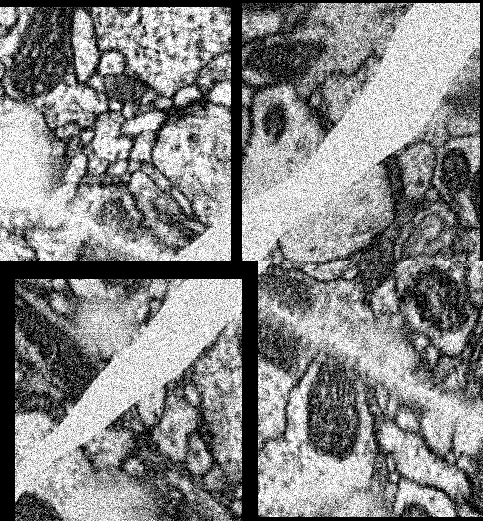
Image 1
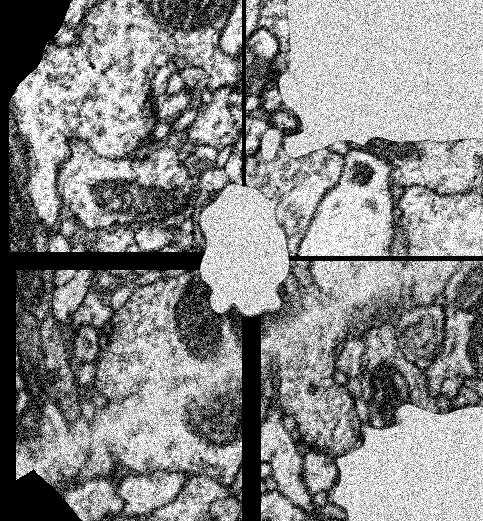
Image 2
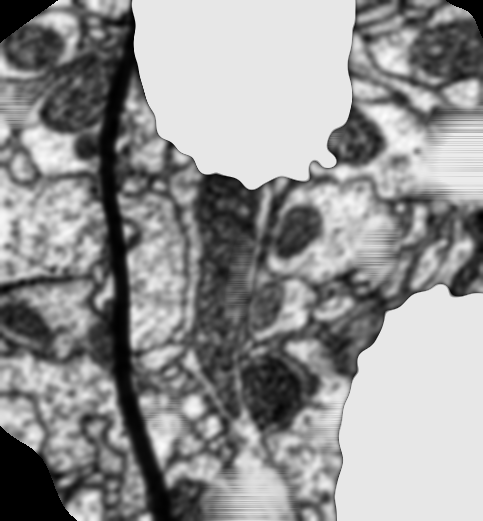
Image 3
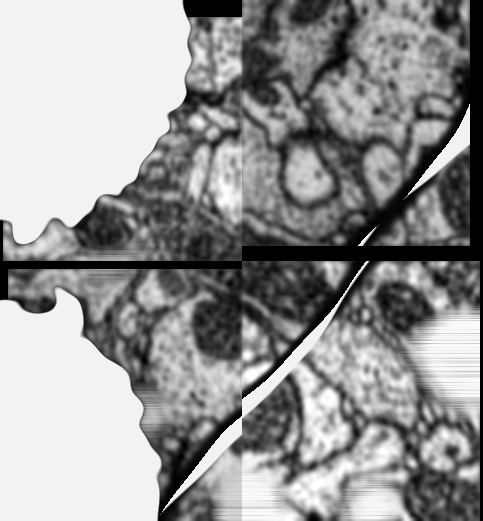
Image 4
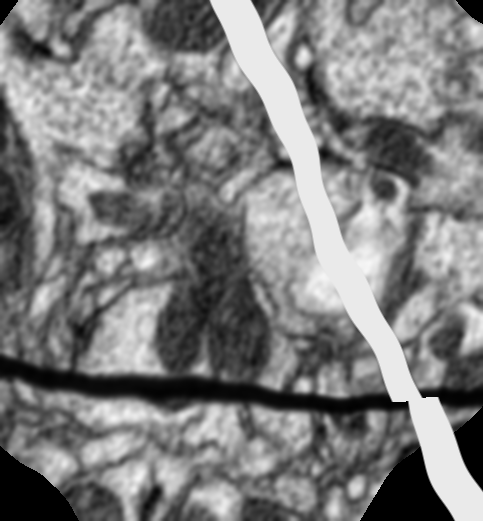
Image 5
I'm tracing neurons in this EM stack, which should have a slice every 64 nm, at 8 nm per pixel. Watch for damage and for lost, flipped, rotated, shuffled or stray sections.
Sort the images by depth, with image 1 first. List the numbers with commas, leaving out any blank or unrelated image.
1, 2, 5, 4, 3

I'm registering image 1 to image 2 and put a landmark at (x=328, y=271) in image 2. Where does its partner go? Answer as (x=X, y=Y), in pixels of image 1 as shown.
(x=306, y=254)

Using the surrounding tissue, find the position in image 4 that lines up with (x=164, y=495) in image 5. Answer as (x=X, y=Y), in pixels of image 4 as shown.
(x=324, y=519)

